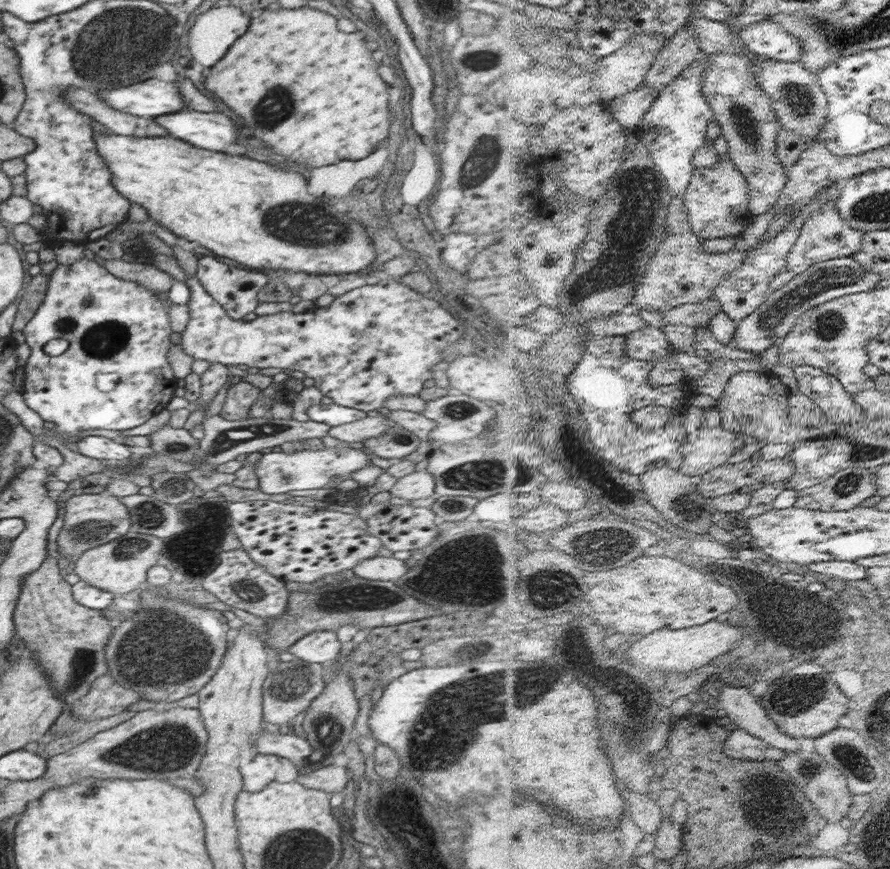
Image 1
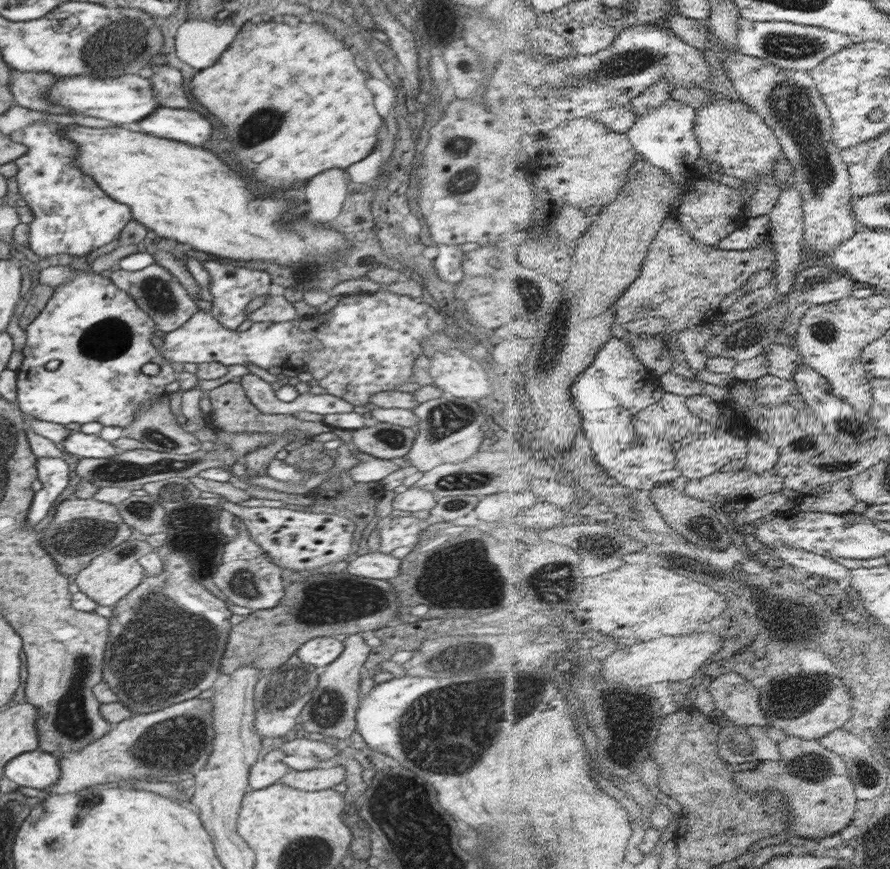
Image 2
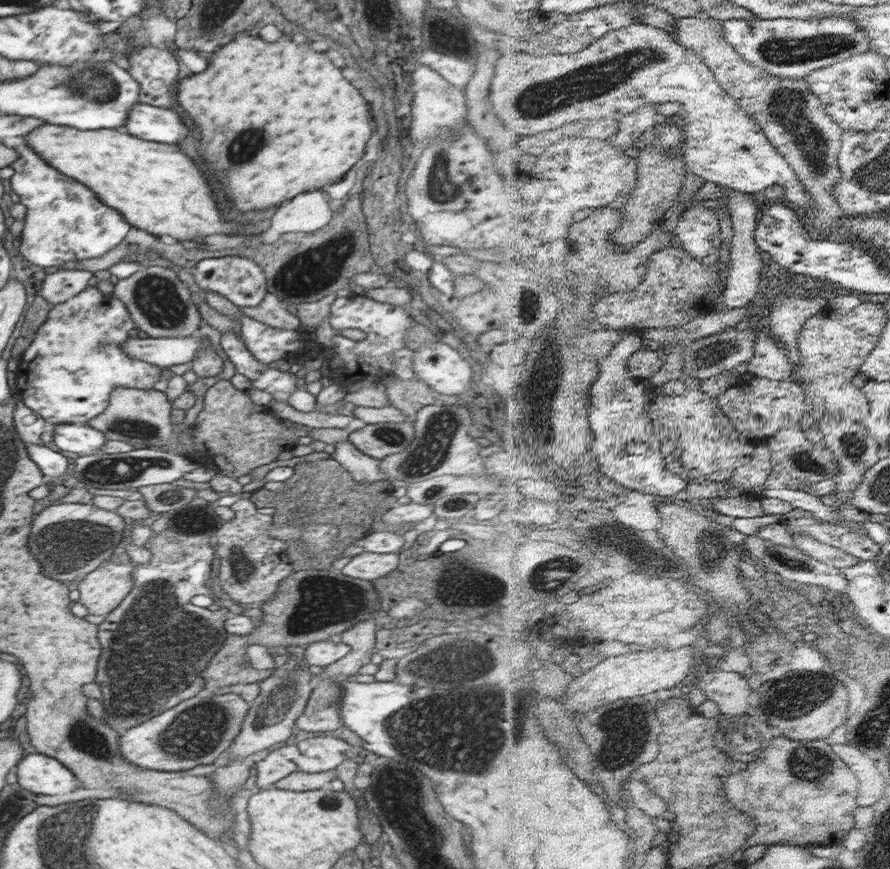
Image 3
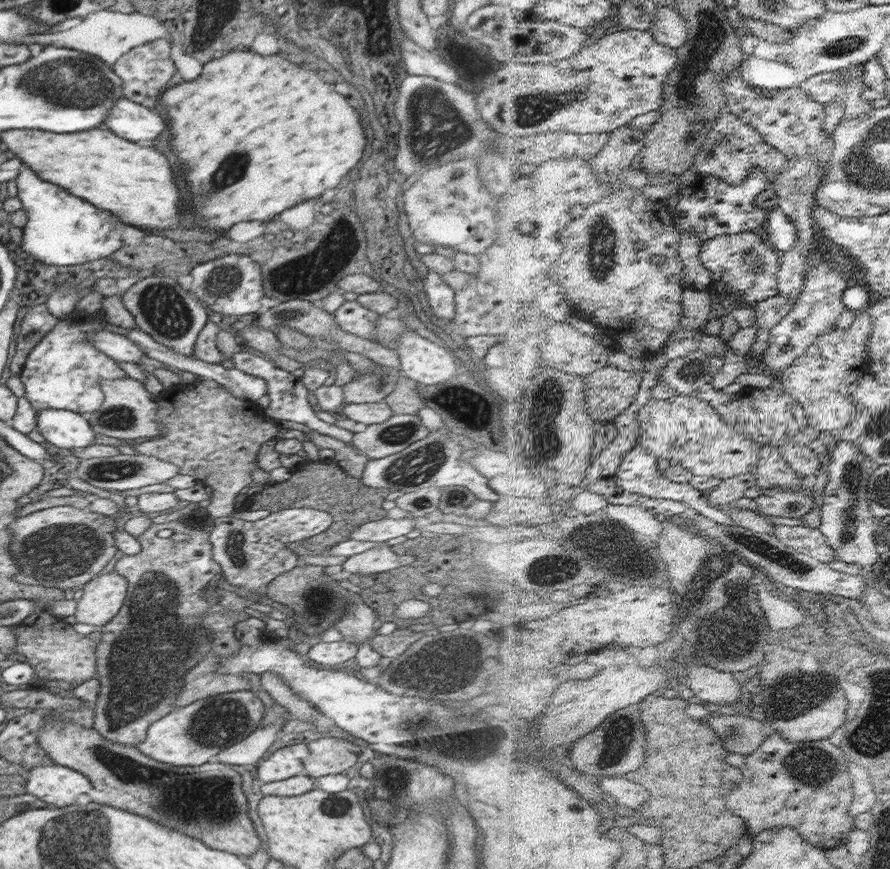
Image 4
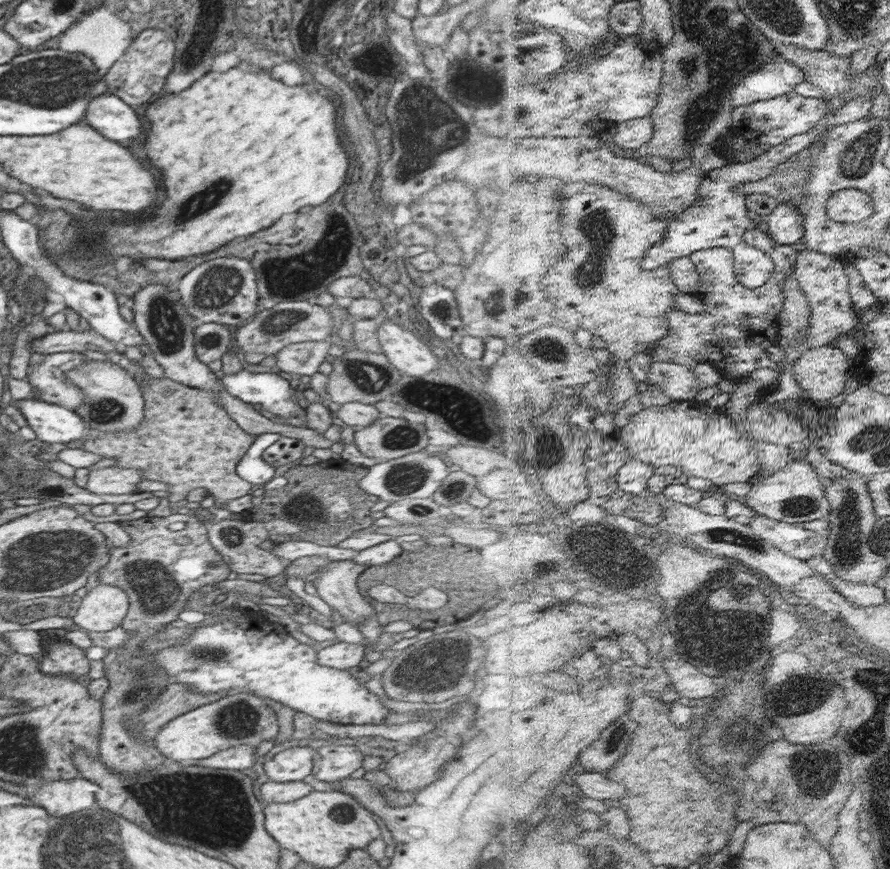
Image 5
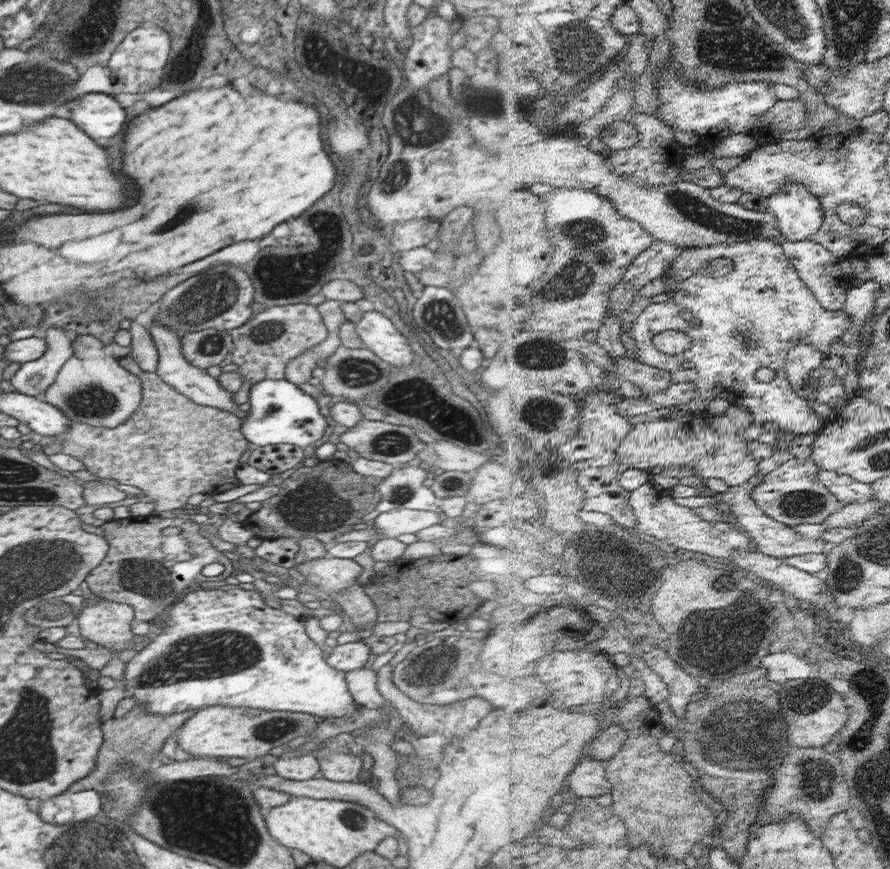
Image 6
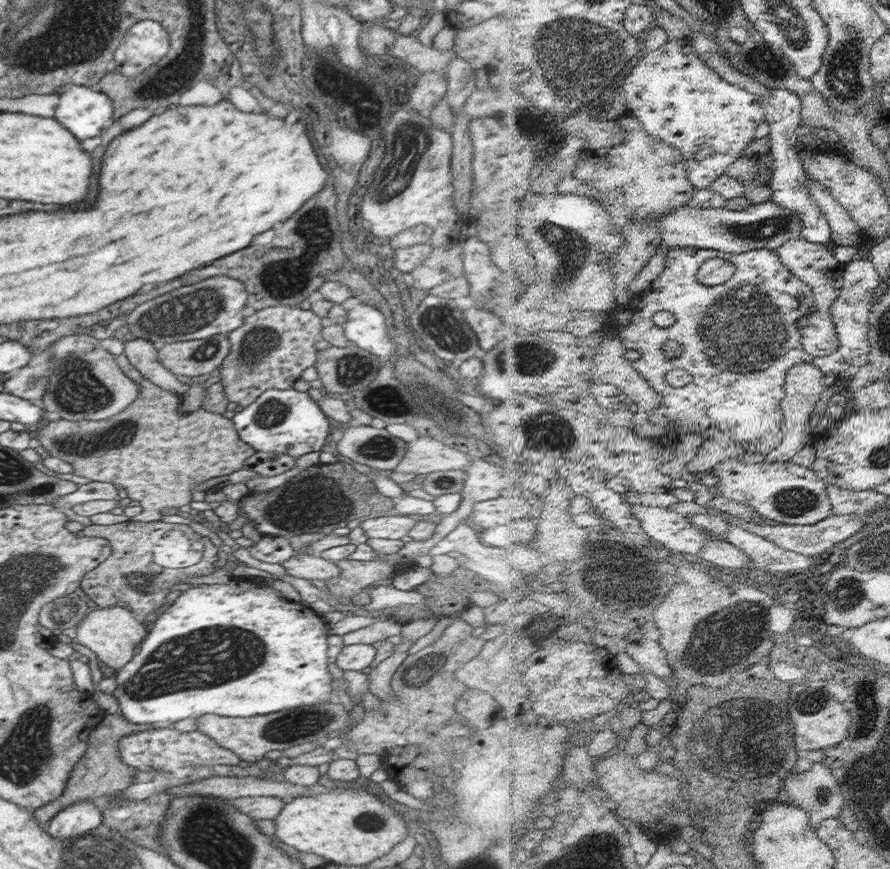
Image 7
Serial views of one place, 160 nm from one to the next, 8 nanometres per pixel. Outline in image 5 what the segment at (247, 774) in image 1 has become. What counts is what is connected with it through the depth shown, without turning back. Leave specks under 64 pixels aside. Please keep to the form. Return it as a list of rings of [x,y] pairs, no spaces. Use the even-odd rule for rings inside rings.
[[[295,746],[276,754],[264,764],[264,778],[276,782],[303,780],[311,775],[317,749],[310,746]]]

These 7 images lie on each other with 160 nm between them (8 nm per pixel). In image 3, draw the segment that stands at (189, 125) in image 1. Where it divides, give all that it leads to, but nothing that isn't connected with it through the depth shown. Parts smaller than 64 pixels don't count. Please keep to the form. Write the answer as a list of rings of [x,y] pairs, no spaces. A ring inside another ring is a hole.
[[[136,103],[123,124],[124,132],[142,140],[176,144],[188,134],[180,116],[174,110],[144,103]]]

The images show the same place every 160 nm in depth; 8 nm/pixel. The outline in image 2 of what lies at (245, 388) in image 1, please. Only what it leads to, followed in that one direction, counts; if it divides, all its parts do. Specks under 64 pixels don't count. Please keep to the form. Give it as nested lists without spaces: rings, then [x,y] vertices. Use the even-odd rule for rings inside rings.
[[[229,381],[212,389],[209,393],[211,402],[211,427],[225,430],[226,432],[259,432],[260,434],[285,434],[291,430],[301,430],[312,438],[316,434],[332,432],[334,428],[320,422],[303,422],[290,414],[264,414],[261,413],[247,397],[241,383]]]

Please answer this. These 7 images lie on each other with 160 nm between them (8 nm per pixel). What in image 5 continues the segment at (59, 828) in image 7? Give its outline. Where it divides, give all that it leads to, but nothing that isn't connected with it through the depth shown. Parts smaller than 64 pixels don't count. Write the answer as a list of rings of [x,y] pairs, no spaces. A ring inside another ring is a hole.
[[[78,776],[72,780],[51,780],[38,784],[31,799],[48,811],[49,817],[74,815],[96,806],[97,784]]]

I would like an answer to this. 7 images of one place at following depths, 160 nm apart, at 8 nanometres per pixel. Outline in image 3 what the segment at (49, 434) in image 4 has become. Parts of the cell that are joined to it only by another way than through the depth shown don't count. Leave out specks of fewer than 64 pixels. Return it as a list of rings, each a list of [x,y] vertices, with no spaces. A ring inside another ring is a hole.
[[[56,424],[49,427],[53,441],[60,450],[75,452],[78,456],[100,452],[107,441],[104,433],[87,424]]]

